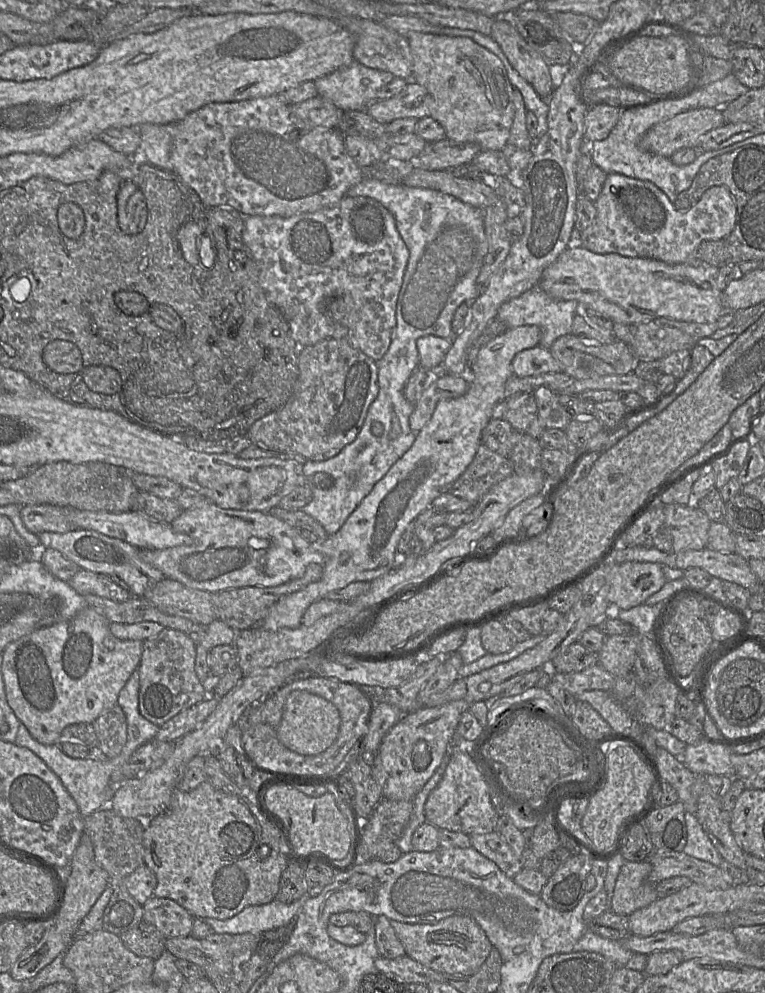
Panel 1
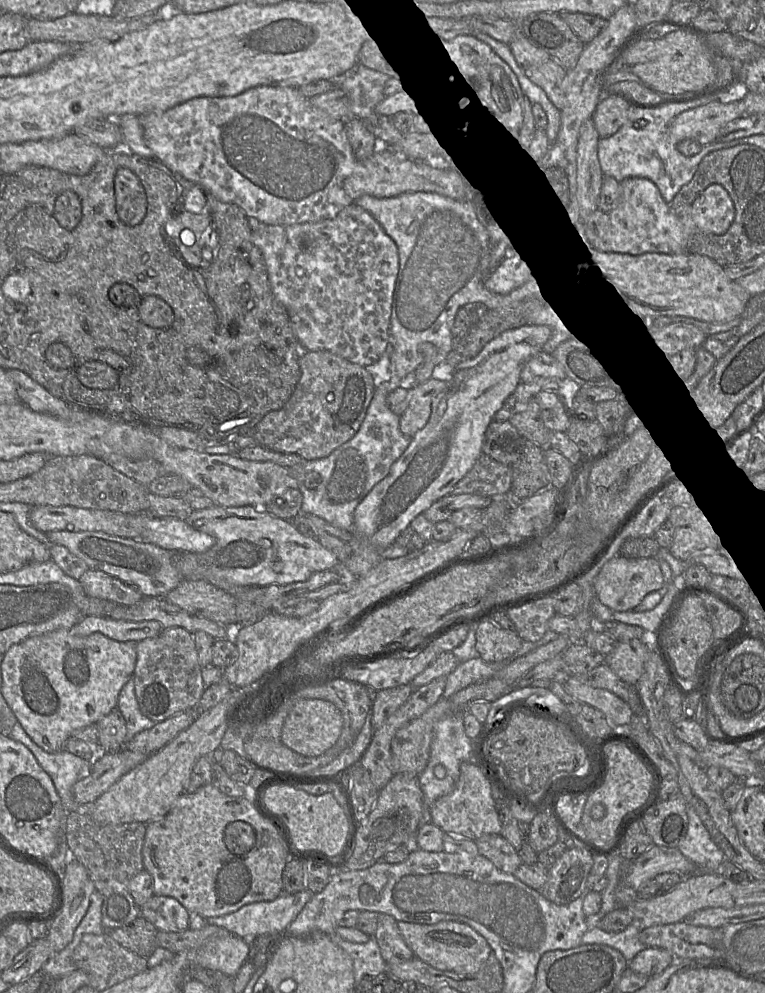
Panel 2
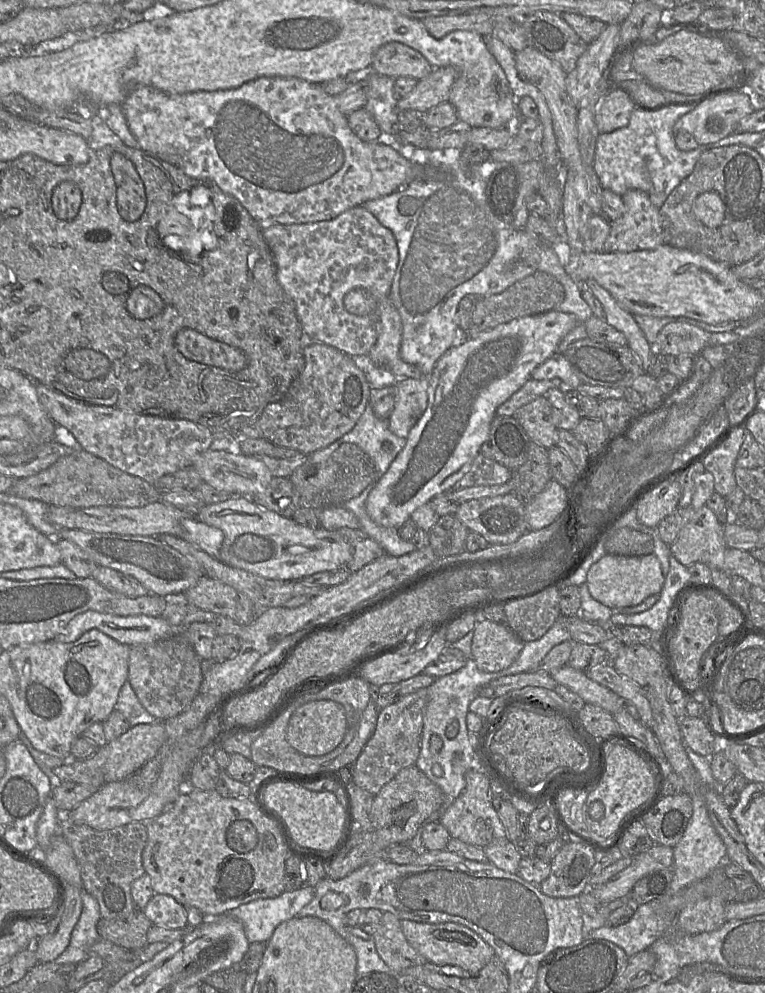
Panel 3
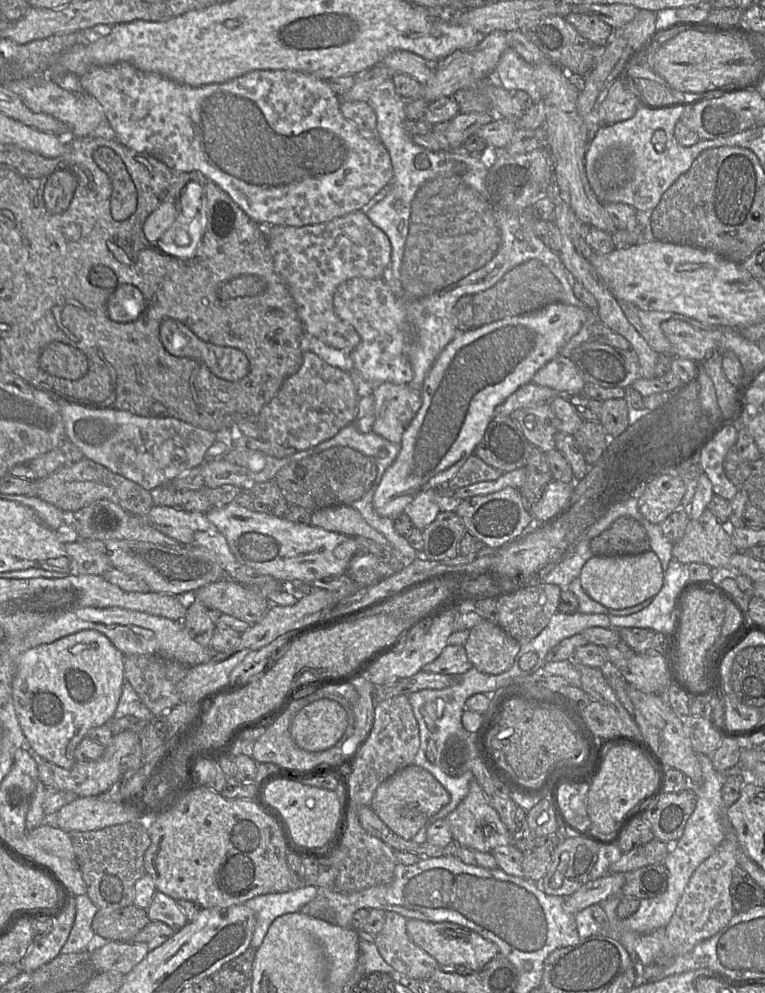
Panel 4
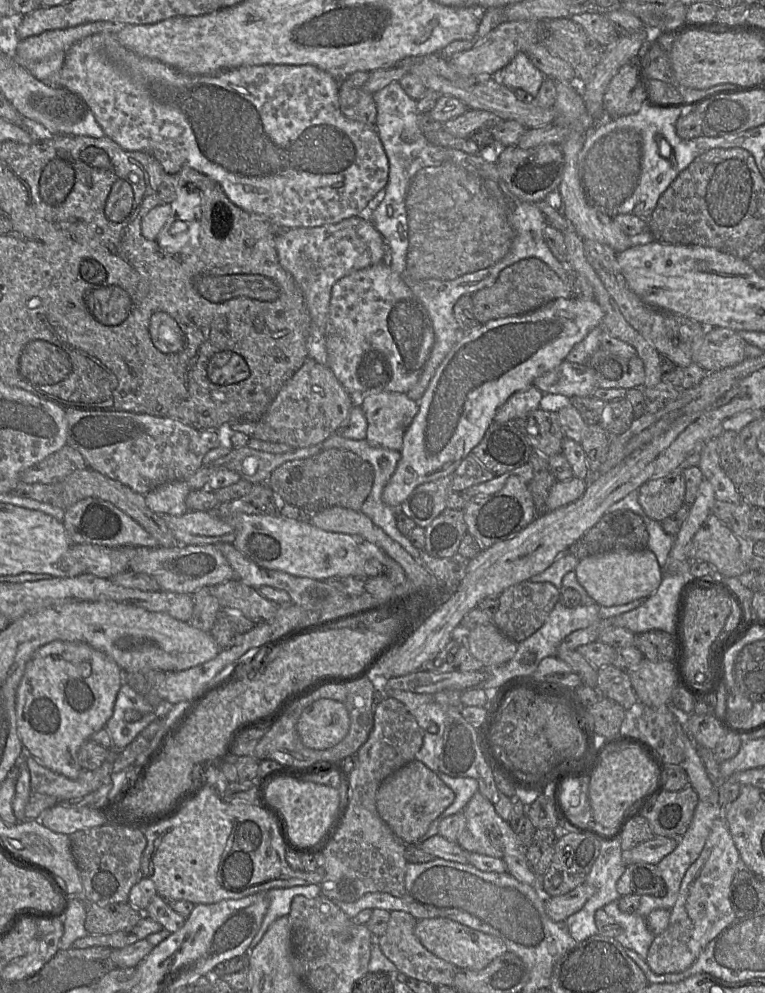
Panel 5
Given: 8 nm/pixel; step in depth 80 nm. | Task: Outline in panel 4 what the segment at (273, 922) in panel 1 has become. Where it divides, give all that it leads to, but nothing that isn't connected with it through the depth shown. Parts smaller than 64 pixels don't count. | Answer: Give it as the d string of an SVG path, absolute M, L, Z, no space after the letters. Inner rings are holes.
M311 885L283 893L260 895L247 900L244 905L254 912L256 918L250 947L259 948L271 923L284 914L300 912L304 905L316 897L317 890L318 887Z

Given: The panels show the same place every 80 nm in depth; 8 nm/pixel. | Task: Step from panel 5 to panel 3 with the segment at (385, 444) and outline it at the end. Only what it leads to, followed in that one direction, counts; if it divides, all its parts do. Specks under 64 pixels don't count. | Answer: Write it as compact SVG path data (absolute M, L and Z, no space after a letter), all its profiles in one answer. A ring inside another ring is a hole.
M400 378L395 383L395 406L389 415L389 429L401 438L407 438L411 428L427 408L429 378Z

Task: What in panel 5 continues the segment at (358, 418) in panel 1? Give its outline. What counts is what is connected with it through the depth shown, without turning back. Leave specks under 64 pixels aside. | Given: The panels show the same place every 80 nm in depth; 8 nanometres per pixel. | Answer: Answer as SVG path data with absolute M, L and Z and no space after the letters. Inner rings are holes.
M307 358L300 369L284 384L269 406L262 421L278 435L280 443L293 449L320 445L336 433L347 420L354 397L344 388L327 365Z

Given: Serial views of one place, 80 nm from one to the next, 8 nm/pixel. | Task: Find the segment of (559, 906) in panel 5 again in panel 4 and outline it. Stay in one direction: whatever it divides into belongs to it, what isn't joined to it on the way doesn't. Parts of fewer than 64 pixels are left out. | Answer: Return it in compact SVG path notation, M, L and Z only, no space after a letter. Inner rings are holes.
M608 873L596 880L589 880L564 900L564 910L577 914L583 909L619 895L625 884L625 873Z

